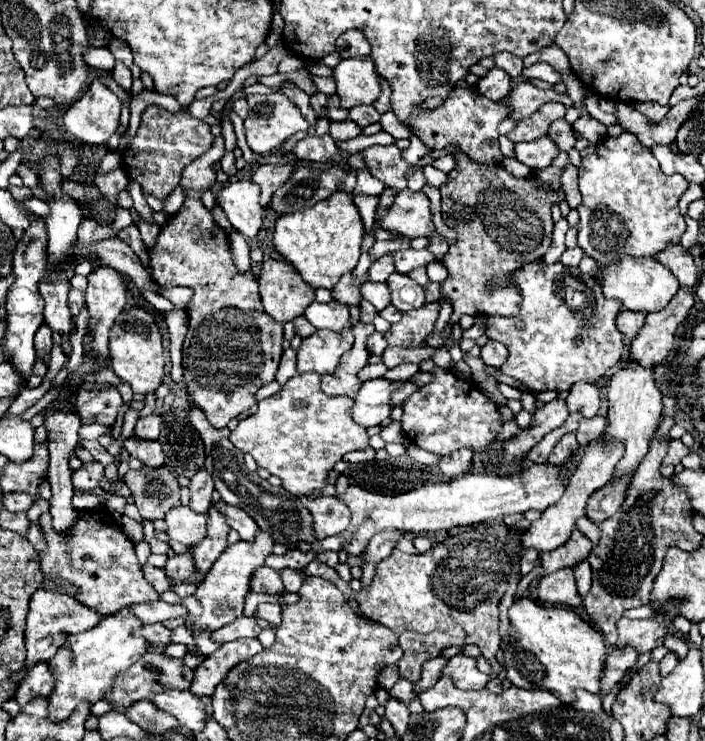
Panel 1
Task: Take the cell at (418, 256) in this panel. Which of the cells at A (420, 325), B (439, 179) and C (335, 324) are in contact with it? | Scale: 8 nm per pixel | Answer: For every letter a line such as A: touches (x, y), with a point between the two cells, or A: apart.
A: apart
B: apart
C: apart

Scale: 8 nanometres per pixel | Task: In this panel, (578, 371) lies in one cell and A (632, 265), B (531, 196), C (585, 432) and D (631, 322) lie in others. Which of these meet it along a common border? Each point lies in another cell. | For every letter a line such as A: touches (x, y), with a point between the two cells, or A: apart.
A: touches (609, 297)
B: touches (519, 304)
C: apart
D: touches (616, 326)

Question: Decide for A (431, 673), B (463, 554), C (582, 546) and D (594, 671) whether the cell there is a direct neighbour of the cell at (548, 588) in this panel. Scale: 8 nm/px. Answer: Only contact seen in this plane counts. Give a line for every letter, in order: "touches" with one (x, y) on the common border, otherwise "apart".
A: apart
B: apart
C: touches (558, 569)
D: touches (553, 605)

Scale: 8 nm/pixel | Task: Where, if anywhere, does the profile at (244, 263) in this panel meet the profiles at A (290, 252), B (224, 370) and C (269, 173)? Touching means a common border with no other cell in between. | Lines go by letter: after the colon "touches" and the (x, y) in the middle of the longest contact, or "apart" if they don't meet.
A: apart
B: touches (232, 260)
C: apart

